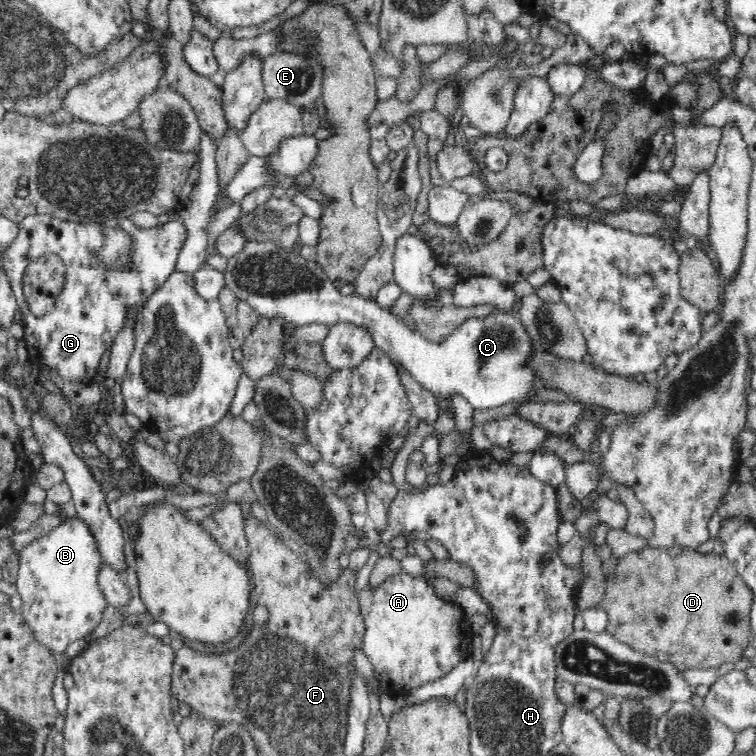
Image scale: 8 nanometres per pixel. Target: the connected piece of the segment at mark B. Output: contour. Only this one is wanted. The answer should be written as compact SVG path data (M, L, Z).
M78 516L66 517L62 524L53 528L46 536L26 545L19 553L19 570L16 579L17 594L22 600L22 618L34 633L35 640L55 654L64 655L66 648L75 640L82 640L94 630L109 605L102 589L98 587L98 572L104 563L98 554L98 541L90 533L90 528Z

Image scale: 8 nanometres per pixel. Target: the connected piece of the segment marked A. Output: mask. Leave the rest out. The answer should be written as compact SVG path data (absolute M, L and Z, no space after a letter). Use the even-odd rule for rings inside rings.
M404 571L389 576L373 590L372 604L365 618L362 650L372 663L375 676L382 676L394 684L406 684L406 688L420 688L430 680L442 678L469 655L472 647L472 627L462 607L454 600L440 597L436 582L427 576L414 577Z

